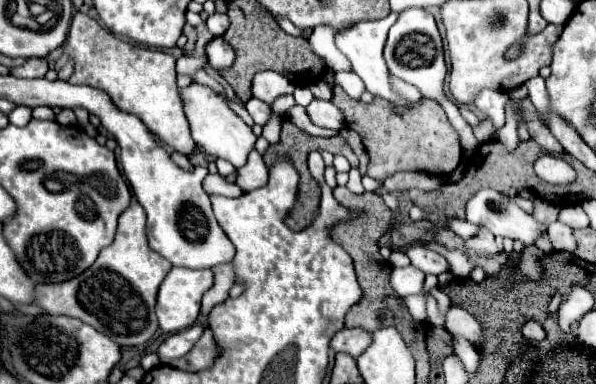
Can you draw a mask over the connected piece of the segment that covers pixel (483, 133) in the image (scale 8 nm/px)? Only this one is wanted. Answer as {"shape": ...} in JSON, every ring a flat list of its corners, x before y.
{"shape":[[485,118,485,120,481,120,481,122,473,128,473,132,475,132,475,138,477,138,479,142,487,142,487,140,491,140,491,138,495,136,497,128,493,126,493,122,491,122,489,118]]}

